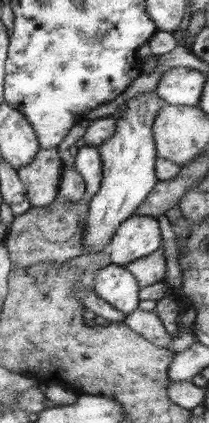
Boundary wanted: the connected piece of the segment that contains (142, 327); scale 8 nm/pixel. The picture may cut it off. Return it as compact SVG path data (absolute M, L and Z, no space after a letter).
M136 309L125 315L124 323L135 334L143 336L143 340L147 340L147 342L151 342L155 346L165 349L172 343L172 338L165 331L154 310L141 311Z

